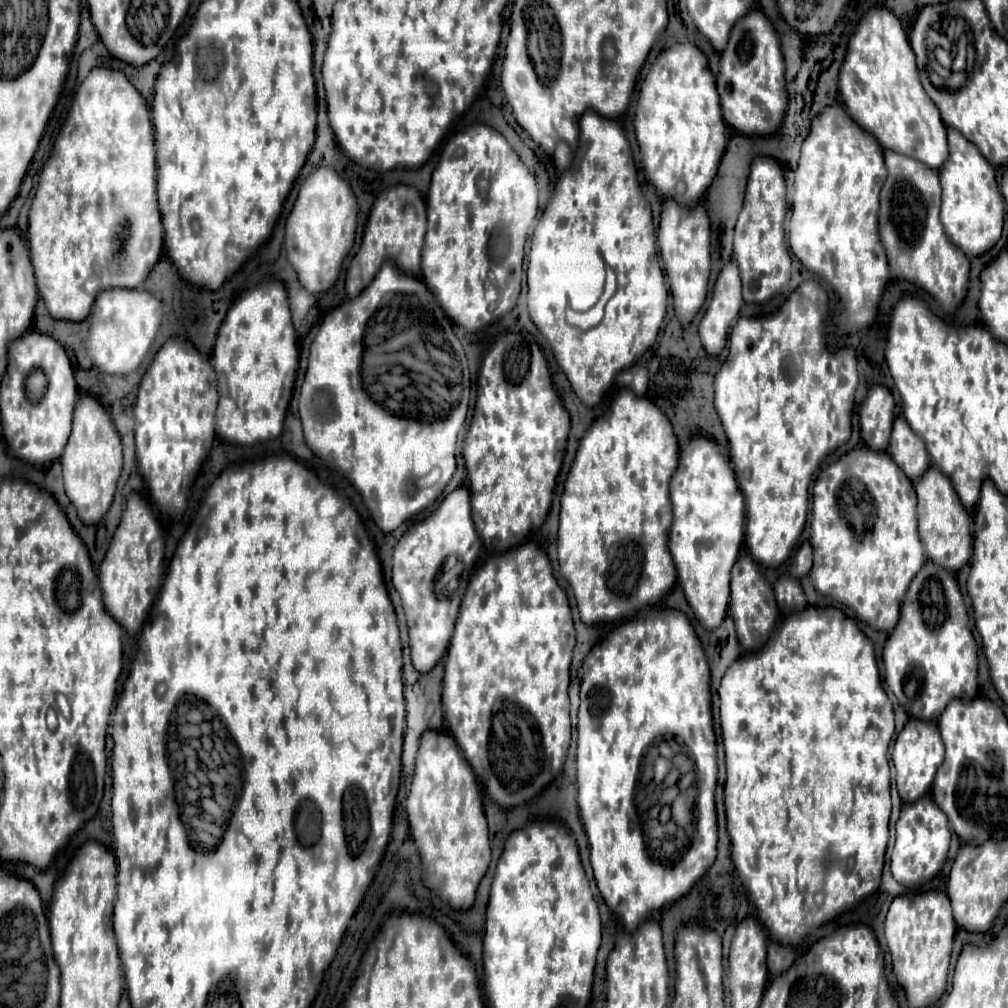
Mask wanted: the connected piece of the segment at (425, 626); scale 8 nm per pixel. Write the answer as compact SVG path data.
M463 485L455 487L431 517L409 527L403 533L403 537L397 541L397 547L393 551L393 585L403 603L403 611L409 627L411 657L419 673L431 671L445 655L455 627L455 617L461 601L459 597L463 595L461 591L465 591L459 589L457 593L447 593L447 601L443 601L437 595L435 577L449 555L459 557L465 569L471 569L479 549L481 549L481 539L471 519L471 495Z

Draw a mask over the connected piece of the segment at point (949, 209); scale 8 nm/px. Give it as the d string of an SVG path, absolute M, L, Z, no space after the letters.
M947 127L949 137L949 159L939 171L941 187L943 187L943 203L941 203L941 223L949 241L959 247L965 255L981 255L989 247L997 243L1003 229L1003 211L1005 201L999 193L995 167L985 163L985 157L973 143L969 143L961 131L953 131Z

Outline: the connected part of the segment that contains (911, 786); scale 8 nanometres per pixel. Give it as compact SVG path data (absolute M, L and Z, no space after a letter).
M921 719L907 721L905 729L895 739L895 747L891 755L897 771L897 789L903 803L913 803L931 791L937 767L943 763L943 753L945 753L945 747L937 731L937 723L921 721Z

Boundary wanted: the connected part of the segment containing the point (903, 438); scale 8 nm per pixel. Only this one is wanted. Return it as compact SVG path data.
M899 415L895 419L887 451L893 457L893 461L907 473L907 477L911 481L921 477L931 463L925 443L921 443L921 437L913 435L913 431L909 431L909 425L905 423L903 415Z

